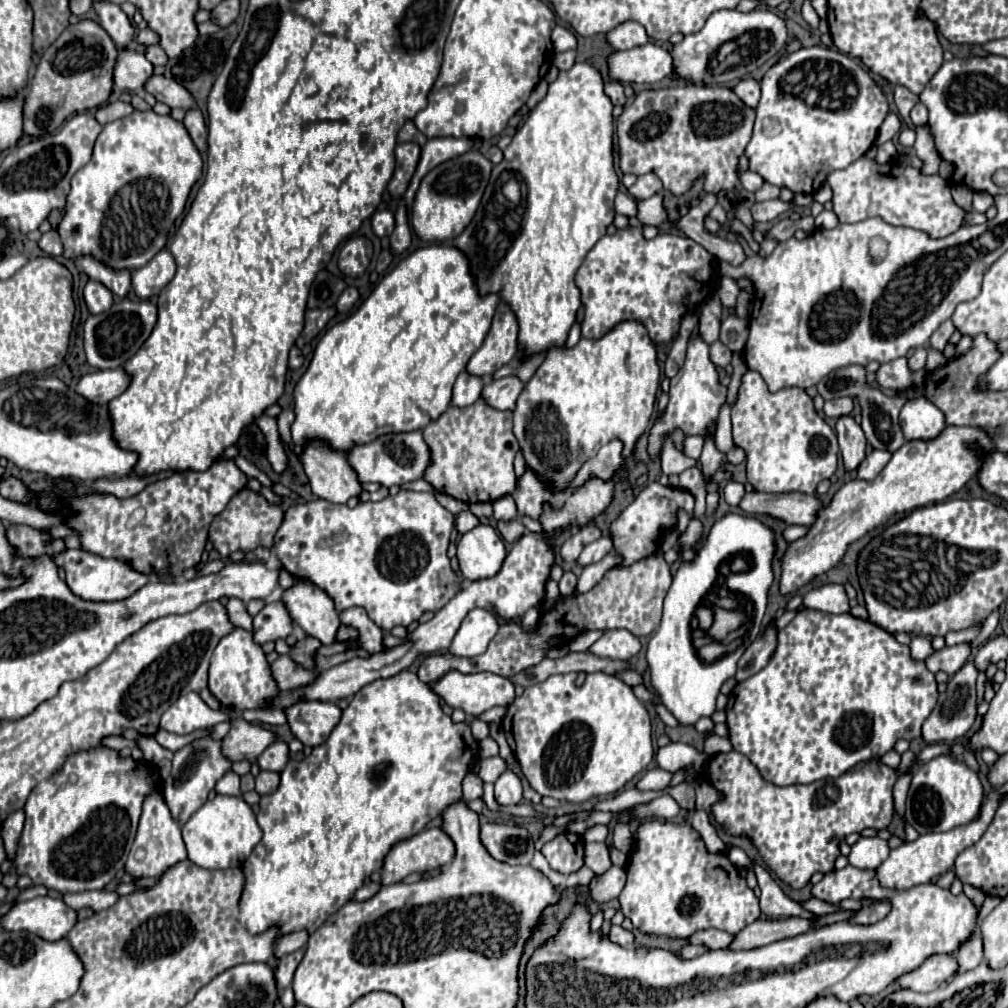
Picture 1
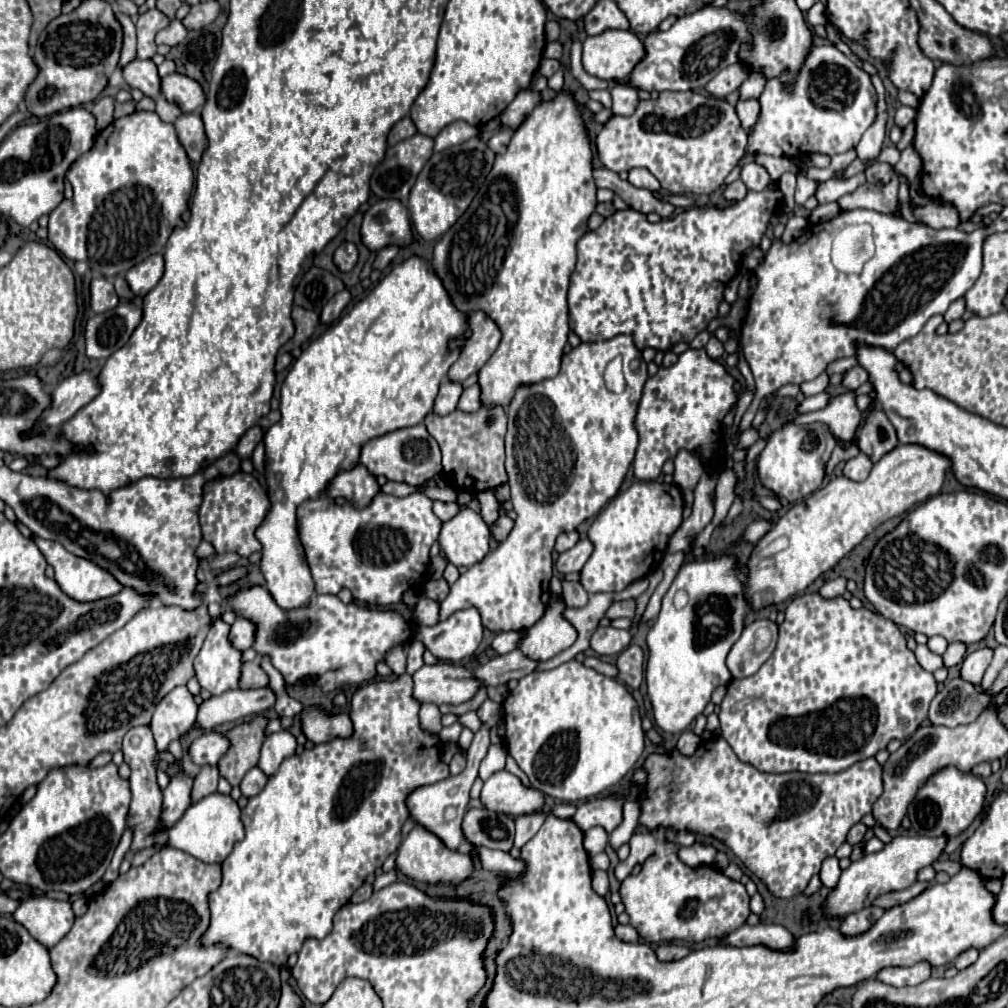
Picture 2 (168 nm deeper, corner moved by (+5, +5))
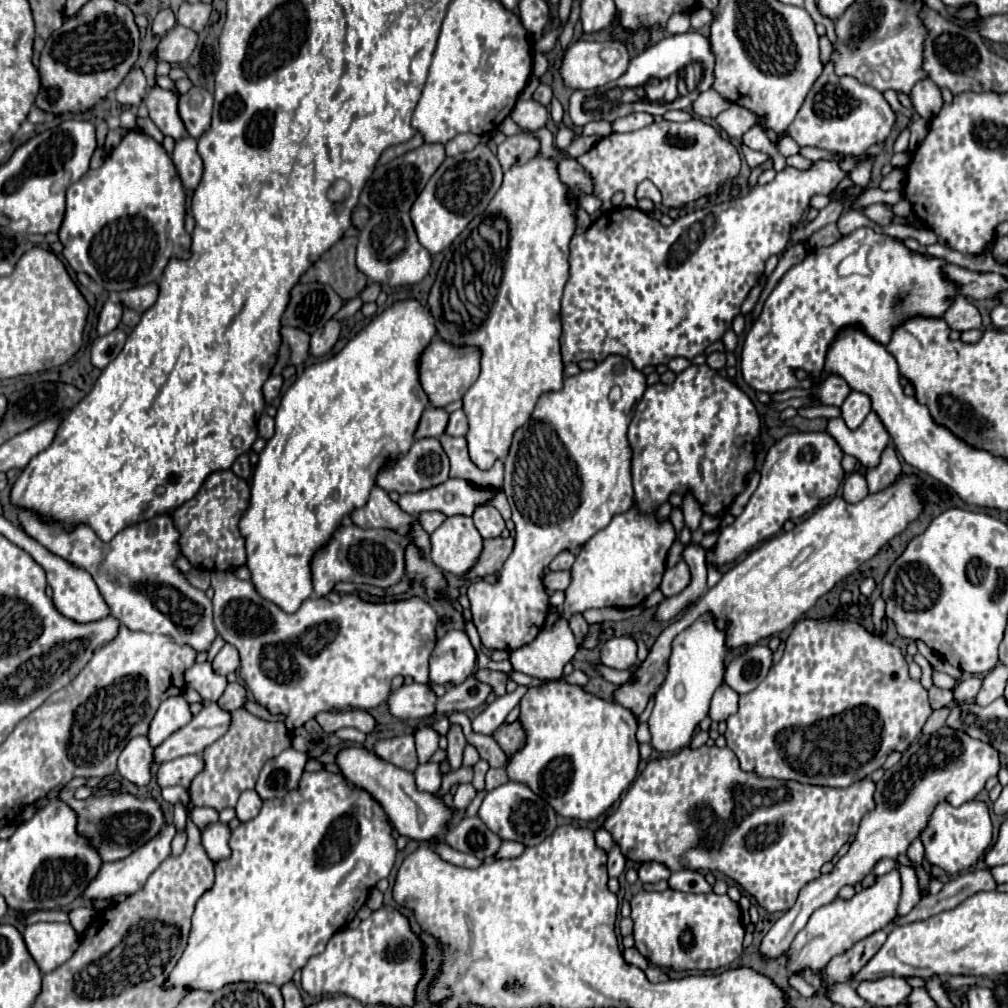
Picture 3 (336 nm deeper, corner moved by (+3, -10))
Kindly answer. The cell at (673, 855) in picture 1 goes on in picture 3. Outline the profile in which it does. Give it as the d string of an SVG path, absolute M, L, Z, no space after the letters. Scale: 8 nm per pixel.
M642 892L630 902L634 940L638 952L654 966L668 970L718 970L742 954L744 926L740 908L728 896L684 894L684 892Z

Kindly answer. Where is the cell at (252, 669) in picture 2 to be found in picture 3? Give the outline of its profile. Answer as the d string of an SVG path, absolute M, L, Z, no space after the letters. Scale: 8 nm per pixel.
M230 682L230 684L226 686L226 690L224 690L224 694L220 696L218 706L220 706L222 710L228 710L228 712L238 710L238 708L244 704L244 696L246 696L244 686L238 684L238 682Z

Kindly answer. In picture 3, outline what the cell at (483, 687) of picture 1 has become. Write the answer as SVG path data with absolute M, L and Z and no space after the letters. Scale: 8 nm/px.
M404 684L390 692L388 710L400 720L420 720L432 716L436 694L426 684Z

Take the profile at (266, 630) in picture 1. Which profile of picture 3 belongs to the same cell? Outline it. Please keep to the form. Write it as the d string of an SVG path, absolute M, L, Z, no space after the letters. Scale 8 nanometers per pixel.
M224 644L222 650L216 654L216 658L212 660L212 668L216 674L222 674L222 676L228 676L232 672L238 670L238 652L236 648L232 648L232 644Z

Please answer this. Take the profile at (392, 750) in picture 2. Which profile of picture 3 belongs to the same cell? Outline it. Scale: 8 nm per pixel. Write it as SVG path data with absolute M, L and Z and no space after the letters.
M322 770L322 772L306 772L302 776L300 788L296 792L288 792L288 796L284 796L284 798L266 800L260 814L254 820L242 822L232 832L230 850L232 850L230 858L214 864L214 884L196 902L186 950L182 952L180 960L176 962L174 970L170 972L170 976L166 978L162 988L184 986L188 990L216 992L224 984L232 984L232 982L268 982L268 984L274 984L274 986L282 986L286 982L290 982L294 972L300 970L308 962L308 958L324 952L328 940L340 928L344 928L348 922L352 922L356 918L356 912L364 906L364 902L366 902L370 890L376 886L376 882L390 874L390 870L394 866L394 858L396 858L396 840L392 838L392 828L388 824L386 812L380 808L380 804L376 804L376 800L372 800L372 796L368 796L368 792L348 784L344 780L344 776L340 776L340 774L332 774L328 770Z

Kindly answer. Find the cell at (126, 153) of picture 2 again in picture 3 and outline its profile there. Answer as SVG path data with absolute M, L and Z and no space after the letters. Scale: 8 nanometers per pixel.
M130 130L124 134L122 142L106 156L104 164L98 168L98 170L90 170L88 174L84 174L80 178L80 182L72 184L66 192L66 216L64 216L64 222L62 222L62 228L58 232L60 236L60 242L64 244L64 258L68 260L68 264L72 266L74 272L86 272L96 284L100 284L102 288L106 288L108 292L122 292L122 290L130 290L130 288L136 288L136 286L144 286L144 284L150 284L150 282L158 282L166 264L172 260L172 258L190 258L190 234L186 234L184 230L184 212L186 212L186 194L184 194L184 186L180 182L180 176L168 156L168 152L154 140L150 138L148 134L142 134L138 130Z

